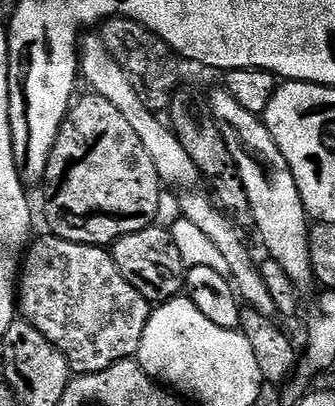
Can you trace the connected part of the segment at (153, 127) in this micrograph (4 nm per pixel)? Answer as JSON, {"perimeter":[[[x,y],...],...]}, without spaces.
{"perimeter":[[[95,32],[88,34],[91,35],[88,38],[86,35],[82,39],[79,52],[82,81],[84,78],[91,85],[88,87],[94,93],[100,94],[105,100],[109,100],[109,104],[113,104],[113,108],[117,108],[117,112],[121,112],[121,116],[125,116],[125,120],[129,120],[133,132],[137,132],[137,136],[141,136],[141,144],[145,144],[145,152],[149,152],[149,156],[153,160],[153,168],[157,168],[160,183],[171,188],[176,188],[175,186],[198,187],[195,185],[201,182],[199,169],[195,161],[189,156],[187,149],[183,147],[183,142],[179,139],[178,133],[166,121],[163,123],[151,111],[152,107],[143,99],[139,87],[132,82],[128,67],[124,63],[123,66],[119,63],[122,61],[111,53],[111,49],[102,37]]]}

